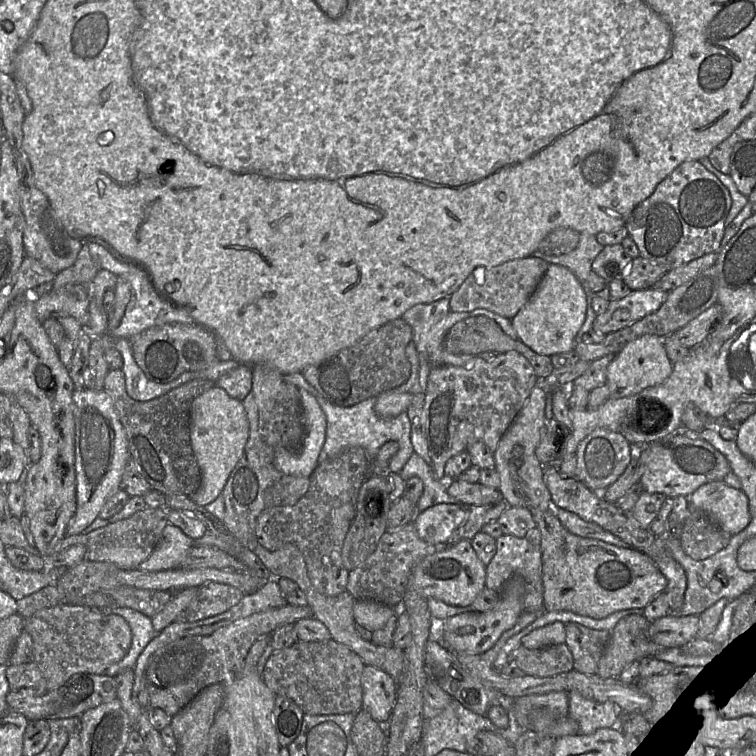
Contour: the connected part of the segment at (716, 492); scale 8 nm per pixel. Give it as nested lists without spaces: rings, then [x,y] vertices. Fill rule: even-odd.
[[[712,481],[700,486],[688,497],[692,509],[705,513],[723,531],[730,535],[741,532],[749,523],[748,500],[741,489],[735,489],[723,481]]]

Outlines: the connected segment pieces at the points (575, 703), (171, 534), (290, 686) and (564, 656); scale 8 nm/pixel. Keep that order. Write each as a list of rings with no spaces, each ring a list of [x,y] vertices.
[[[577,691],[567,693],[568,715],[577,721],[579,734],[589,735],[601,728],[618,726],[620,710],[614,703],[595,702]]]
[[[168,523],[156,549],[137,569],[159,572],[181,568],[182,562],[193,546],[194,540],[180,528]]]
[[[333,638],[324,641],[299,640],[290,647],[273,650],[261,676],[275,695],[289,697],[304,713],[355,714],[363,708],[361,677],[365,666],[358,654]]]
[[[566,643],[540,649],[528,649],[520,645],[511,651],[508,664],[517,666],[525,675],[549,677],[573,670],[574,659]]]

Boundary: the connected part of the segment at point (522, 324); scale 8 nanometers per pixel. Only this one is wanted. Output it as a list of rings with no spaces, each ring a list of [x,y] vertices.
[[[549,264],[527,303],[511,319],[517,338],[539,355],[574,351],[576,336],[587,313],[587,296],[577,277],[566,267]]]

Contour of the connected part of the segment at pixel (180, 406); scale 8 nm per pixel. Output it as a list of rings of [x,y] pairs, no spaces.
[[[121,369],[109,370],[105,377],[103,389],[111,396],[119,420],[125,429],[131,457],[151,488],[164,496],[184,495],[190,498],[201,485],[201,470],[191,446],[190,409],[194,399],[215,386],[216,382],[211,380],[194,379],[156,399],[141,402],[127,394],[125,375]]]

